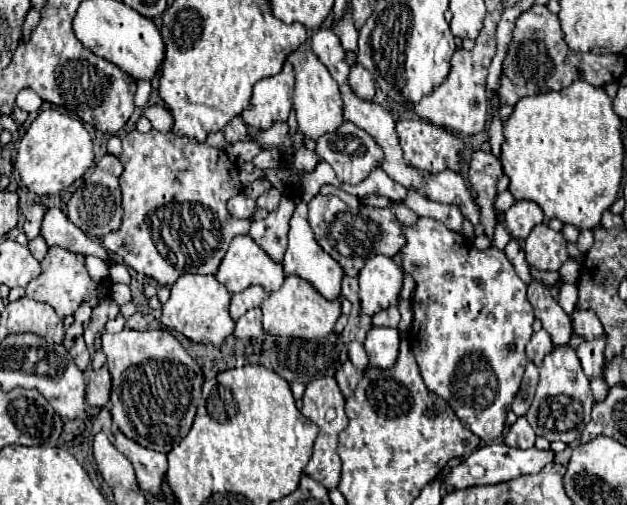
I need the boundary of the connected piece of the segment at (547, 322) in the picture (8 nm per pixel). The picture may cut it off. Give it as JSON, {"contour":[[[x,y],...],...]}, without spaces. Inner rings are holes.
{"contour":[[[532,280],[528,284],[528,300],[534,306],[536,318],[542,322],[544,330],[550,334],[554,346],[568,344],[572,338],[572,320],[552,298],[548,286],[544,286],[538,280]]]}

